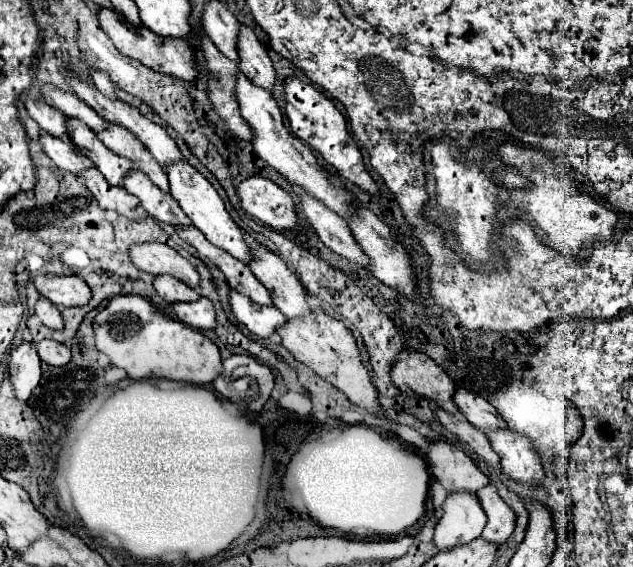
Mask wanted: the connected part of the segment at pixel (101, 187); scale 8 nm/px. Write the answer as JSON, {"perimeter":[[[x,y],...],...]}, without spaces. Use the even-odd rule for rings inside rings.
{"perimeter":[[[91,168],[89,172],[85,172],[85,186],[91,190],[91,194],[95,196],[95,200],[99,202],[99,206],[103,210],[113,210],[121,216],[127,216],[131,220],[139,220],[135,208],[137,208],[137,198],[131,196],[129,192],[125,192],[125,188],[113,188],[107,184],[107,180],[101,176],[101,172],[97,172],[97,168]]]}

